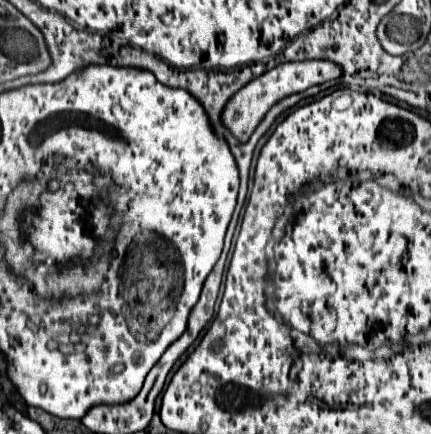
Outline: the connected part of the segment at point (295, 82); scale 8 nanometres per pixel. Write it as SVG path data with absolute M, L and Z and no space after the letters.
M310 59L310 61L280 63L280 65L276 65L274 69L266 71L264 75L252 79L246 87L242 87L238 93L234 93L234 95L228 99L228 103L226 103L224 111L222 111L222 125L224 125L240 143L244 143L244 141L250 139L250 135L252 135L252 131L256 129L258 121L264 117L264 113L268 113L268 109L270 109L276 101L280 101L280 99L284 99L284 97L288 97L288 95L292 95L292 93L300 93L300 91L304 91L304 89L308 89L308 87L312 87L312 85L320 85L320 83L324 83L324 81L338 79L338 77L342 75L340 71L342 71L340 65L336 65L334 61L328 61L328 59L326 59L326 61L322 61L322 59Z

